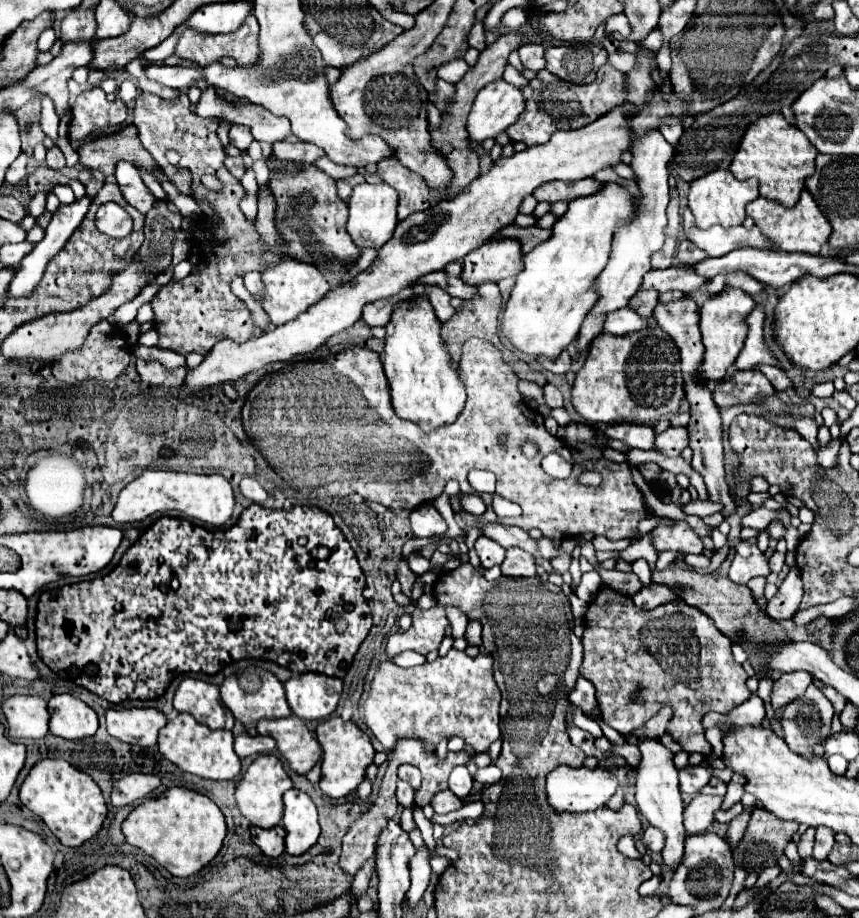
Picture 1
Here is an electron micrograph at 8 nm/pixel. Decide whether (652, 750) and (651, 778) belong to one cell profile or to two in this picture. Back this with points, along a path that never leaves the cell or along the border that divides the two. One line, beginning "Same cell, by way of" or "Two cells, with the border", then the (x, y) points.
Same cell, by way of (650, 764)

